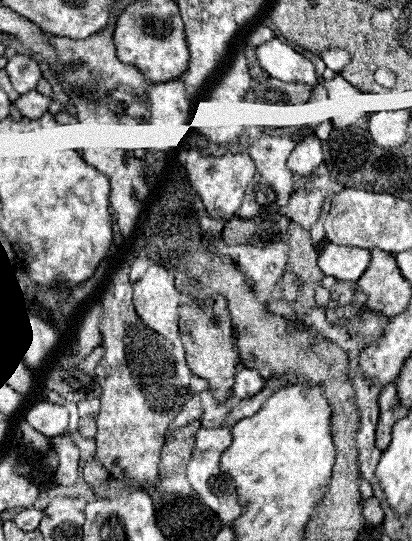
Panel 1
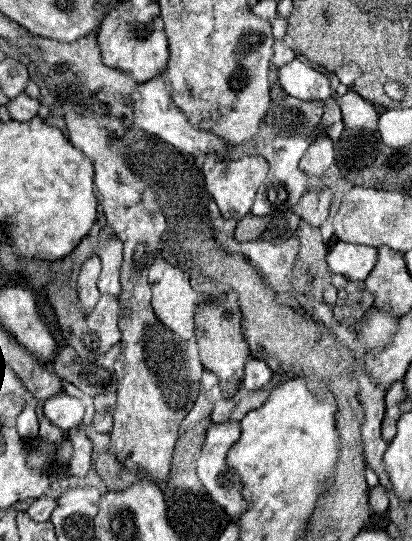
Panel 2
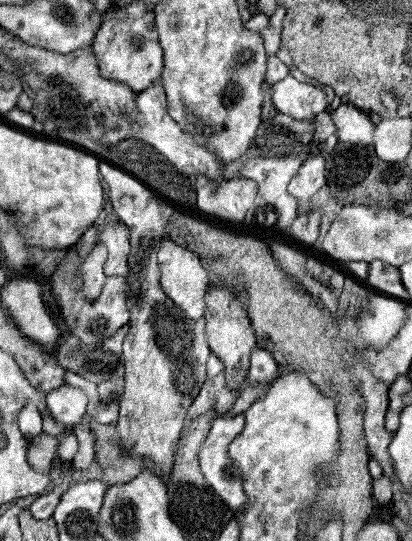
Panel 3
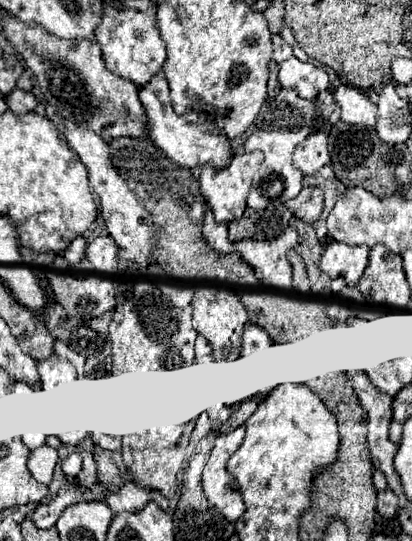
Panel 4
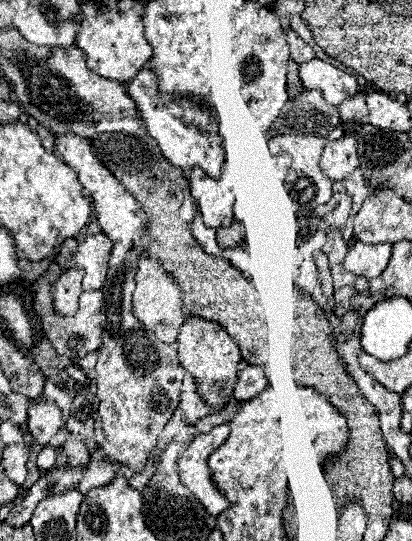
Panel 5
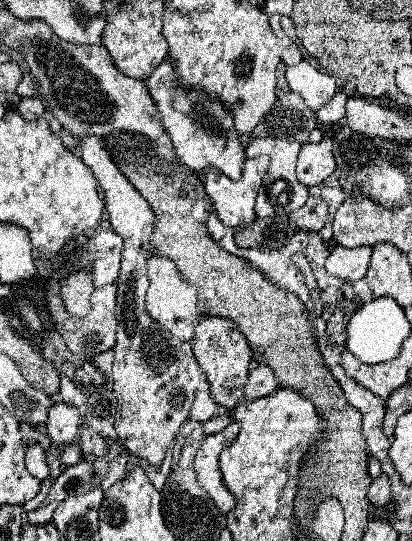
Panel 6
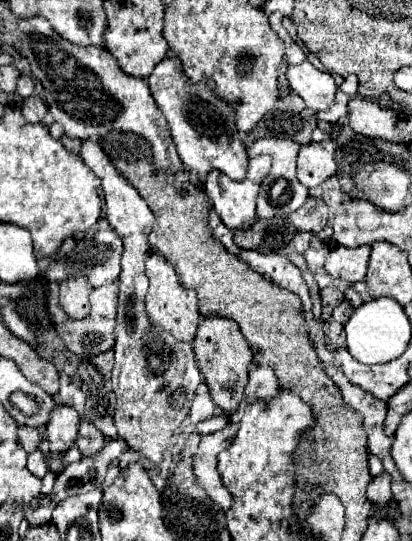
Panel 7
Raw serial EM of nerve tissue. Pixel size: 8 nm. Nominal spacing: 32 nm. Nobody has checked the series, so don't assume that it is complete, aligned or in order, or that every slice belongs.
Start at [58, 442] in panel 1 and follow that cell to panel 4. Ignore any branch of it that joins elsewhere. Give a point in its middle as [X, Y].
[89, 477]

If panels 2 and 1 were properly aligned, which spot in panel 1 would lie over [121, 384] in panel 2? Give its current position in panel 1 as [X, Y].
[103, 388]

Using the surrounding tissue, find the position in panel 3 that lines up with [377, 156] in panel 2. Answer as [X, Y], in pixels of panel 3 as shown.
[370, 170]

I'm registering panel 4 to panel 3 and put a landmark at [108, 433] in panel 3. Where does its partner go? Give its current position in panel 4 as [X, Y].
[112, 460]

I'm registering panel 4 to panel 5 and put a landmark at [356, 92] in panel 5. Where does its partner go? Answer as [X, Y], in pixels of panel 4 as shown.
[328, 88]

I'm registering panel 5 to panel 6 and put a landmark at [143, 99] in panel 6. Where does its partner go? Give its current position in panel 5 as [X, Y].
[126, 101]

